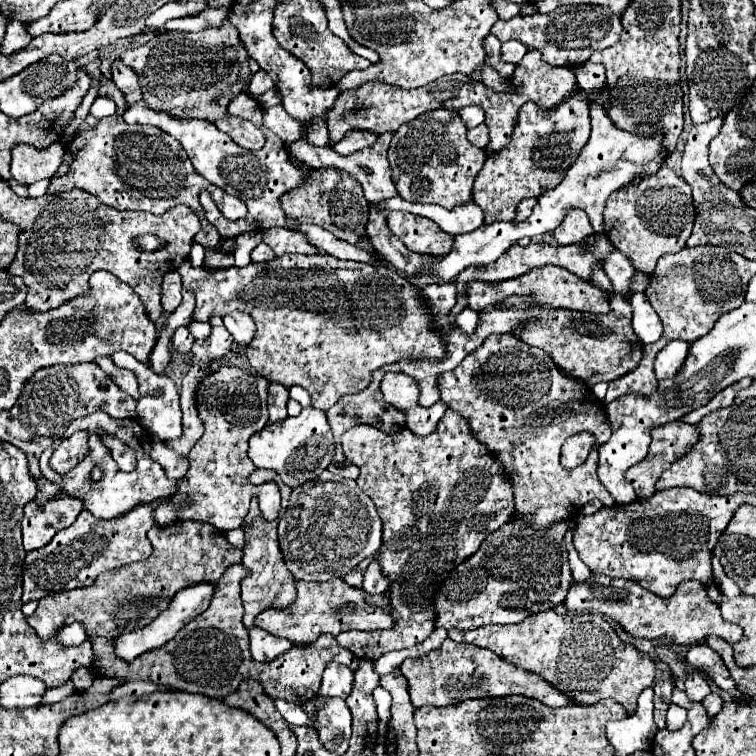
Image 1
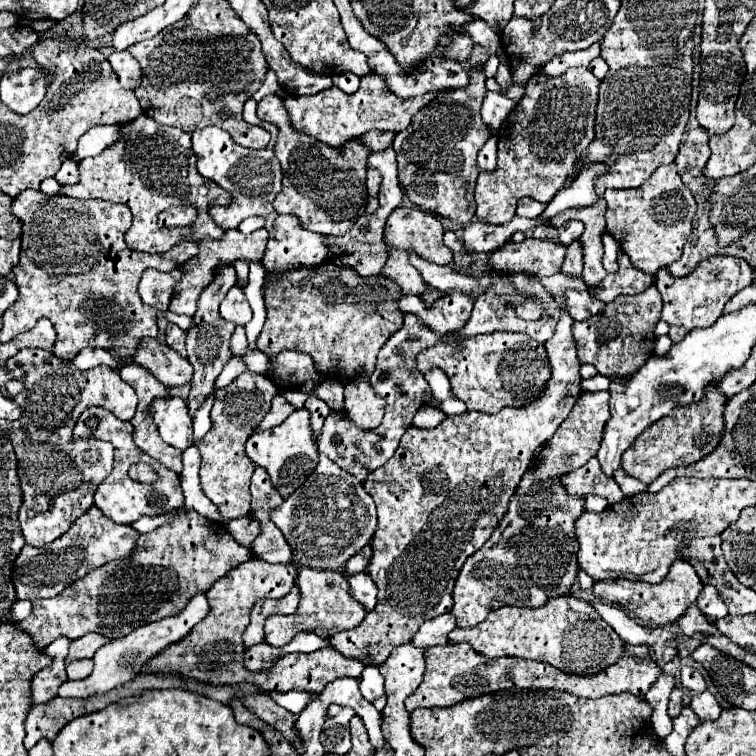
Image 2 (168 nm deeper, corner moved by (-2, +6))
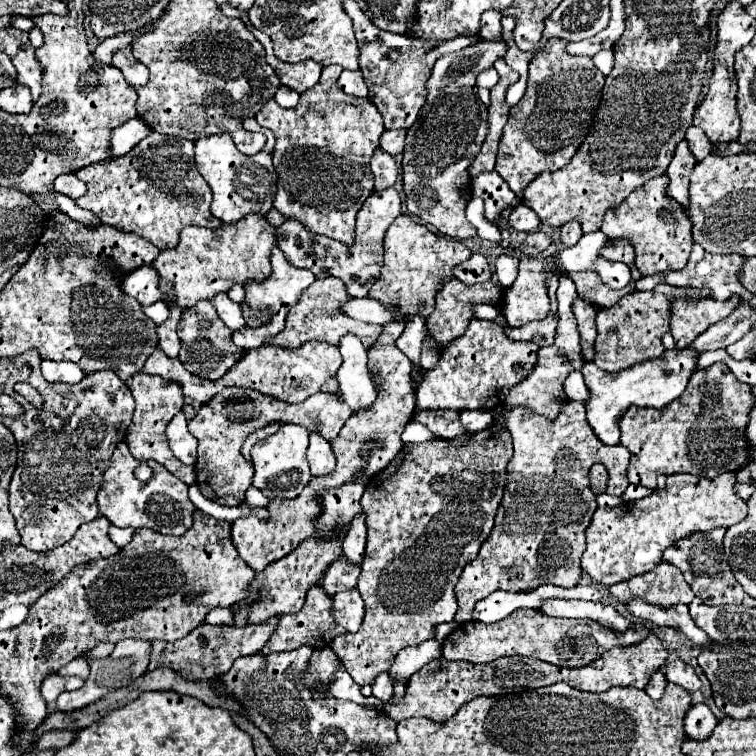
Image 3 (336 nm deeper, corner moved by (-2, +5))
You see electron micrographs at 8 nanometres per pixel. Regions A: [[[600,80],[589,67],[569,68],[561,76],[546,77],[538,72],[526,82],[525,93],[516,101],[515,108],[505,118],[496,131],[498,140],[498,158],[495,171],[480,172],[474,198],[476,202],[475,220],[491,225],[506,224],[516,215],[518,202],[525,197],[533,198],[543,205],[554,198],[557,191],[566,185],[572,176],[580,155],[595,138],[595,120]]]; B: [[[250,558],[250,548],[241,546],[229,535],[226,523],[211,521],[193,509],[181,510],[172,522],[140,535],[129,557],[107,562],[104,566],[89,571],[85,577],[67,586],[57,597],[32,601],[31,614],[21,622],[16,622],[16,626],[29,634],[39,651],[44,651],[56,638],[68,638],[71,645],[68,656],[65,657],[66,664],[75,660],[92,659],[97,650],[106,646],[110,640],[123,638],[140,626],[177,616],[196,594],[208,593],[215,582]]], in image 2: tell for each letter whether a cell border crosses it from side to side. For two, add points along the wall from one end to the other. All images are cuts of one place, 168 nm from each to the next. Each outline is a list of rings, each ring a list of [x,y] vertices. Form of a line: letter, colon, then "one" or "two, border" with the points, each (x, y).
A: one
B: two, border (109, 640), (100, 633), (88, 632), (71, 641)

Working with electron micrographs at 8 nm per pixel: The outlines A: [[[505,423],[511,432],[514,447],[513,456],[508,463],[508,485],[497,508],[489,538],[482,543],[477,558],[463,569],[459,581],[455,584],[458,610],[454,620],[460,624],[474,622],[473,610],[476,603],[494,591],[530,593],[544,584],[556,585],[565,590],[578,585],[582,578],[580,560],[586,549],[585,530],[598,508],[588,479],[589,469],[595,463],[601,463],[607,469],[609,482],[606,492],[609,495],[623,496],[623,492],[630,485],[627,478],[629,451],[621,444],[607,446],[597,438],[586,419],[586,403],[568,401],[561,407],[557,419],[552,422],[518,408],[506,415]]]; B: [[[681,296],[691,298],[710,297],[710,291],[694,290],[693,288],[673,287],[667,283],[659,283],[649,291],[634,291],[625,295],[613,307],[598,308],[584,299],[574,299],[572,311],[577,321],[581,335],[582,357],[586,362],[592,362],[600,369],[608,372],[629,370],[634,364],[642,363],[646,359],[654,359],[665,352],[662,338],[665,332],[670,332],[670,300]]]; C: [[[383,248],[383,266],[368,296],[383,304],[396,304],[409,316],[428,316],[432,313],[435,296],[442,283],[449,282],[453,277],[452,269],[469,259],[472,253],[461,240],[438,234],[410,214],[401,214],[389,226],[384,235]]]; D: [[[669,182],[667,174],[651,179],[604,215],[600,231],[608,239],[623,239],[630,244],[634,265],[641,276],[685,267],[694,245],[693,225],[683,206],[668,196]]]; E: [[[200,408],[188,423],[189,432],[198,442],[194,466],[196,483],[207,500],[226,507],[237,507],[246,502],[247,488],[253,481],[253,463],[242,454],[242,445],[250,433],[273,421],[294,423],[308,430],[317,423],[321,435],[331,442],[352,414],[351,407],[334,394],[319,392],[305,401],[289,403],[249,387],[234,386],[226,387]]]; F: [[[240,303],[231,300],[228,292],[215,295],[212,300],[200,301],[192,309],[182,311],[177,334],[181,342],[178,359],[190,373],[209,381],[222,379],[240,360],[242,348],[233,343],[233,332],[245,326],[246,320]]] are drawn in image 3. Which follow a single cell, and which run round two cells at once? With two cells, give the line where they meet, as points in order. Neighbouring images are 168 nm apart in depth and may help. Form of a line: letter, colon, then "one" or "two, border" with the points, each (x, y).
A: one
B: two, border (599, 309), (595, 315), (592, 361)
C: one
D: one
E: one
F: two, border (212, 300), (214, 309), (222, 322), (234, 331)

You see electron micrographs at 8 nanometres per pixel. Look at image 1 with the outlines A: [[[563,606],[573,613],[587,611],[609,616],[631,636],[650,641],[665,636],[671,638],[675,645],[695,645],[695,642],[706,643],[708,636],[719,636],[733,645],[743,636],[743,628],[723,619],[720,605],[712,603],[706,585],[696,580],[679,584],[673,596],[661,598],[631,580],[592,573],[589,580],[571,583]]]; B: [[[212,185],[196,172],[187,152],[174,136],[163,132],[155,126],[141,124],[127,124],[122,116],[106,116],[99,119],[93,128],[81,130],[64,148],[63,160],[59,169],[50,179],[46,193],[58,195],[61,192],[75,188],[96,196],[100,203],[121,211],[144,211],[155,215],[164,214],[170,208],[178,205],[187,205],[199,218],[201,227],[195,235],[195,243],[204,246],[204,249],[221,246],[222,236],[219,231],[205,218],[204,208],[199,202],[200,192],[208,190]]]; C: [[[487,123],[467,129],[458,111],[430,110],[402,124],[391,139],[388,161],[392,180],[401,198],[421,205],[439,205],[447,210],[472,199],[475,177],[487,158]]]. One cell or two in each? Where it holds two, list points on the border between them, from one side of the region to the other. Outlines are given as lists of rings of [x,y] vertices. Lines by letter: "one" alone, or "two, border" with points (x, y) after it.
A: one
B: one
C: two, border (468, 129), (466, 137), (475, 146), (484, 149)

